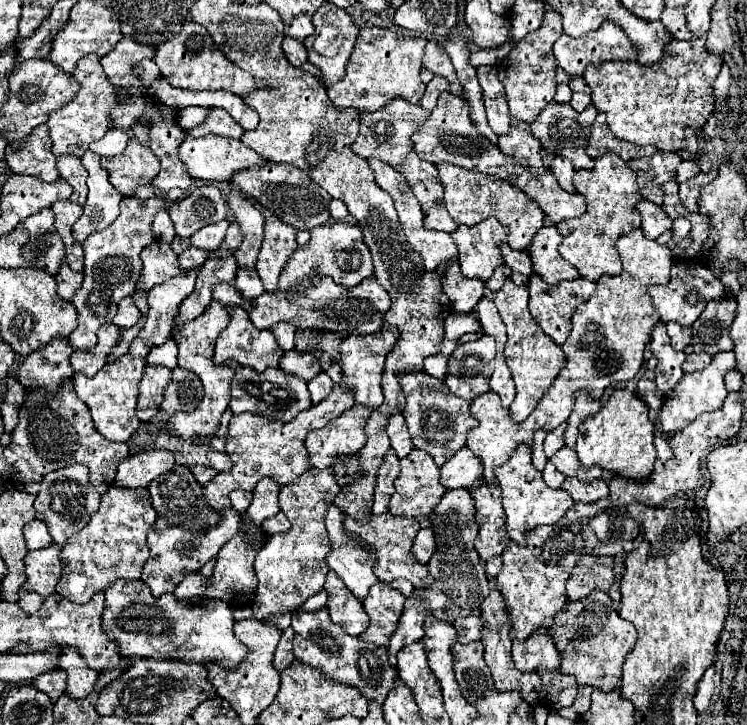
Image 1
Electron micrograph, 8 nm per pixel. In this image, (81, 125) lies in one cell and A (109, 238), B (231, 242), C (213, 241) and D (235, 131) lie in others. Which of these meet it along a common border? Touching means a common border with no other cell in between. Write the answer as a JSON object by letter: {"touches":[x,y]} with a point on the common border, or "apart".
{"A":"apart","B":"apart","C":"apart","D":"apart"}

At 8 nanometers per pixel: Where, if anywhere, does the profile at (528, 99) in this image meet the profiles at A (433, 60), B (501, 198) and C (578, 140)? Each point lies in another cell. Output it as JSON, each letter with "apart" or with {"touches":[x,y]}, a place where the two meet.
{"A":"apart","B":"apart","C":{"touches":[540,112]}}

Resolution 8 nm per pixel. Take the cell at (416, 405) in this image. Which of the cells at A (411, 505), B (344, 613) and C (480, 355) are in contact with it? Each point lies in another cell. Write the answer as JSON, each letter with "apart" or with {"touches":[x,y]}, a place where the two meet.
{"A":{"touches":[429,456]},"B":"apart","C":{"touches":[452,392]}}

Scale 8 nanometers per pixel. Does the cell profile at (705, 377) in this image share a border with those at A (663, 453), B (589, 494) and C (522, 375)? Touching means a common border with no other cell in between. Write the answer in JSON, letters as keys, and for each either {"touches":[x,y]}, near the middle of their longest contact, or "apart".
{"A":{"touches":[661,430]},"B":"apart","C":"apart"}

